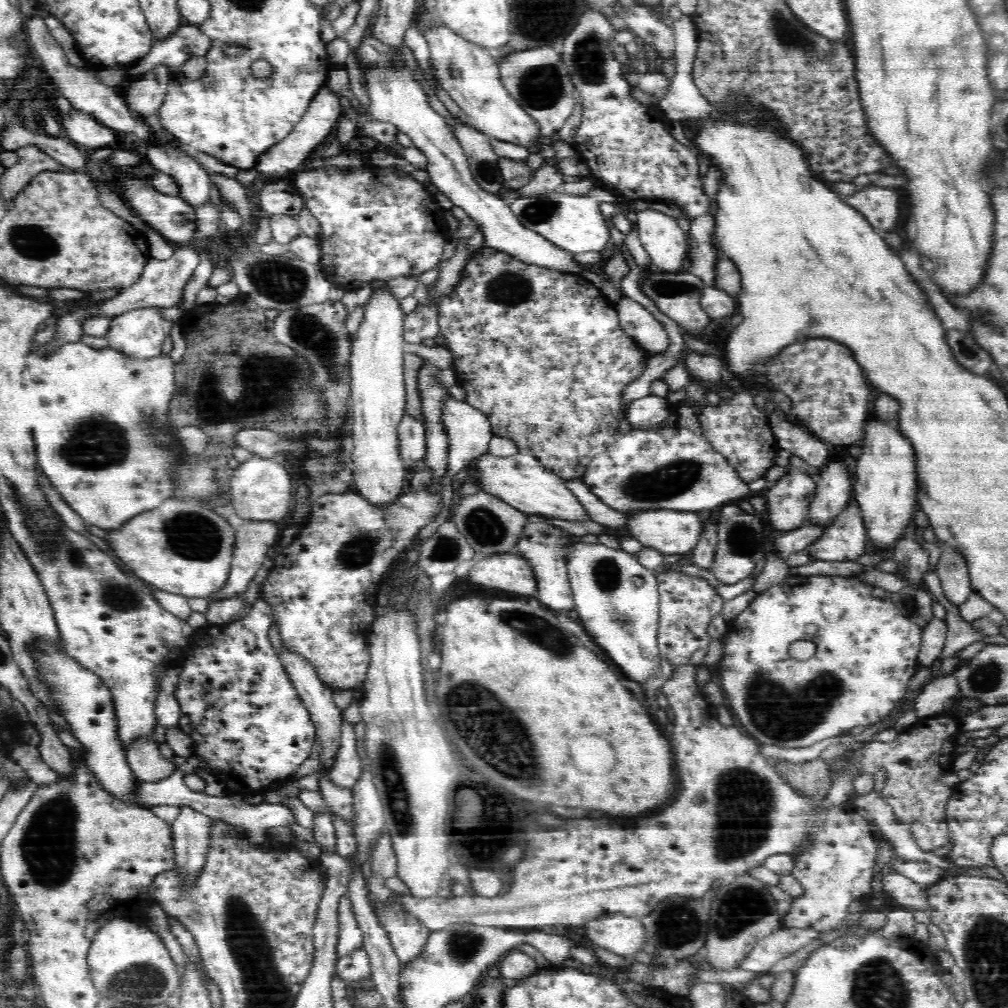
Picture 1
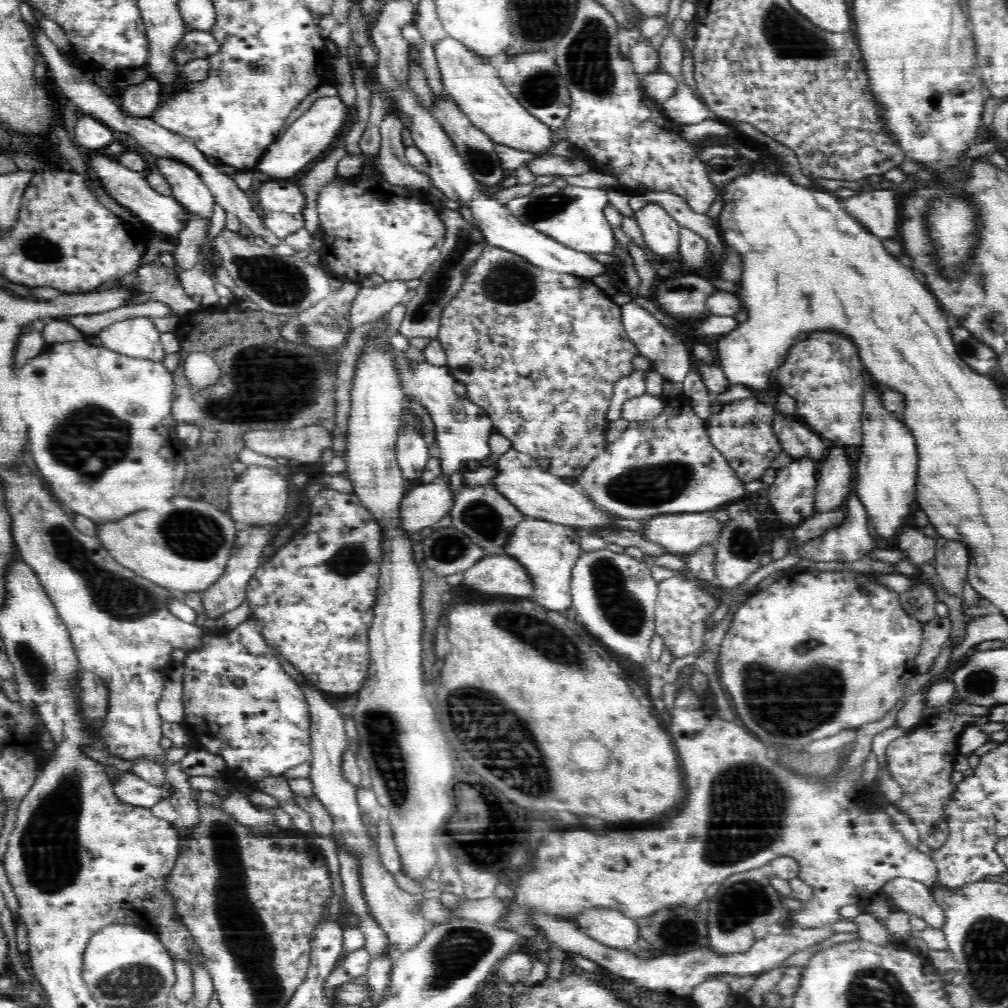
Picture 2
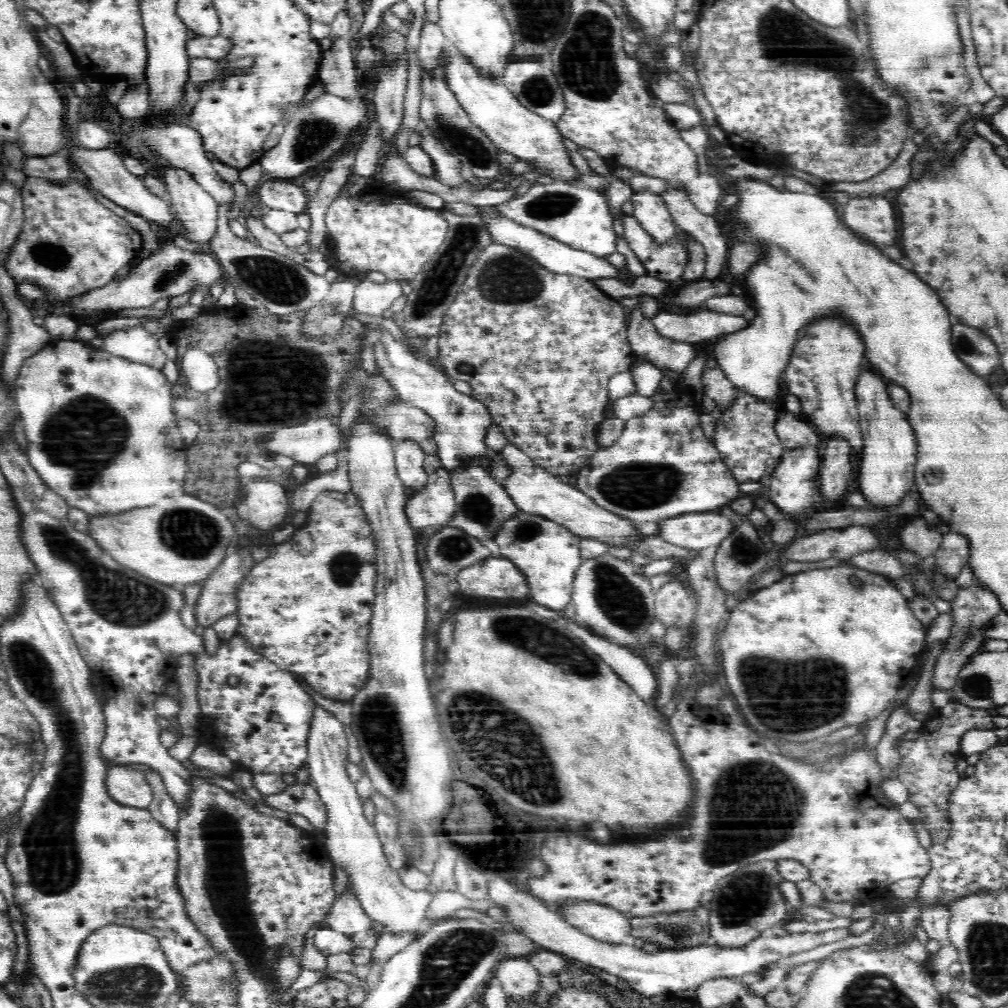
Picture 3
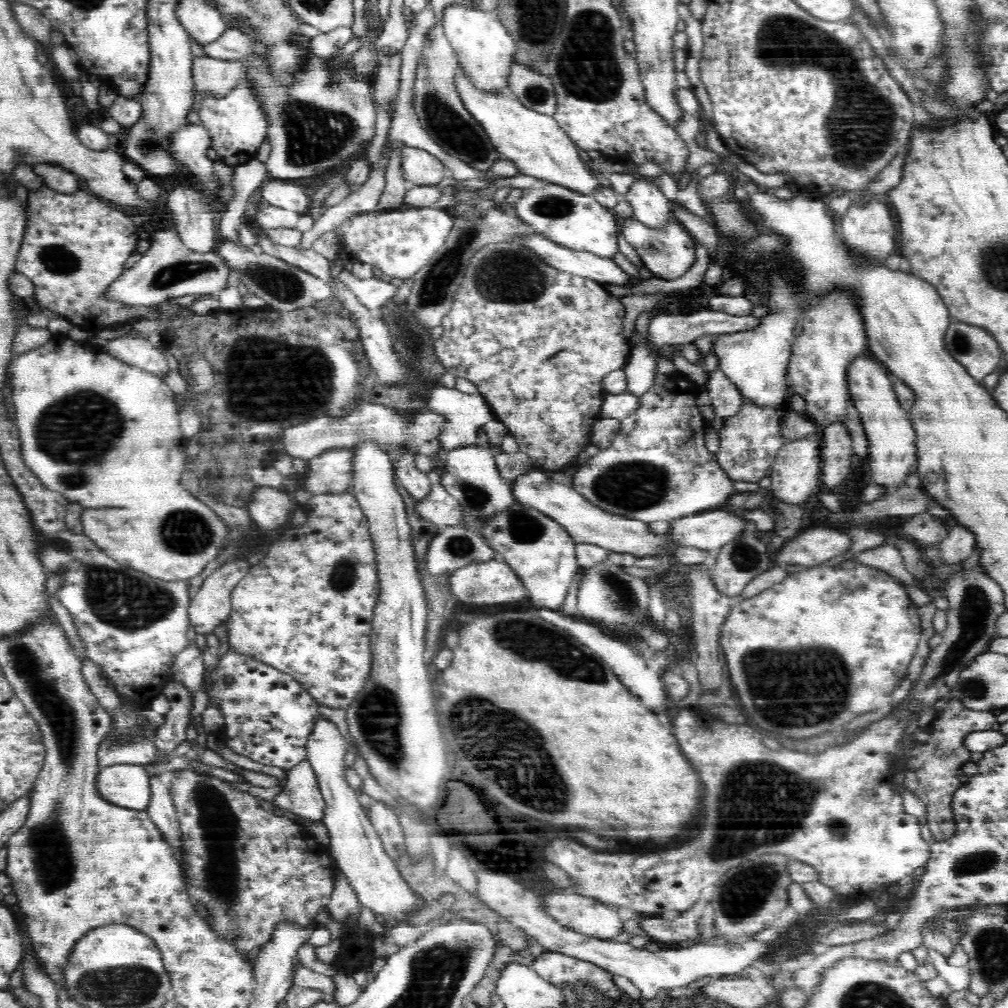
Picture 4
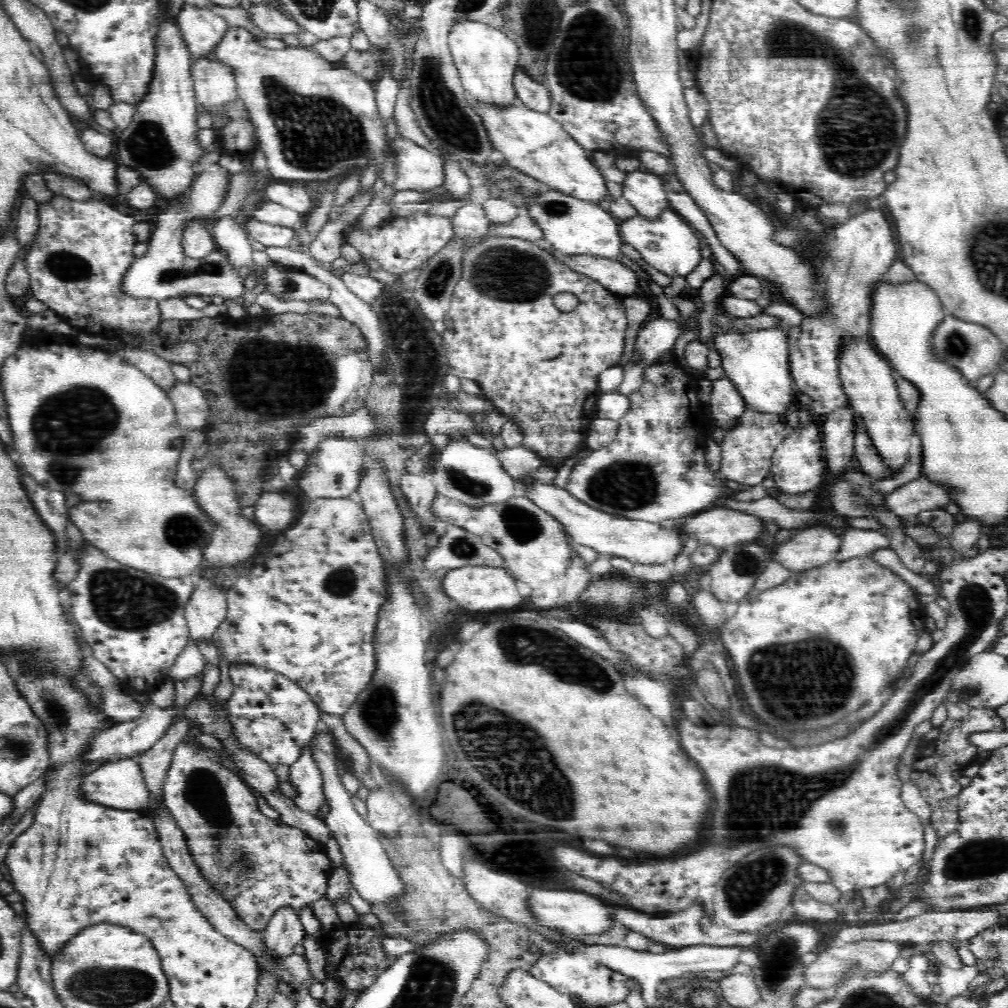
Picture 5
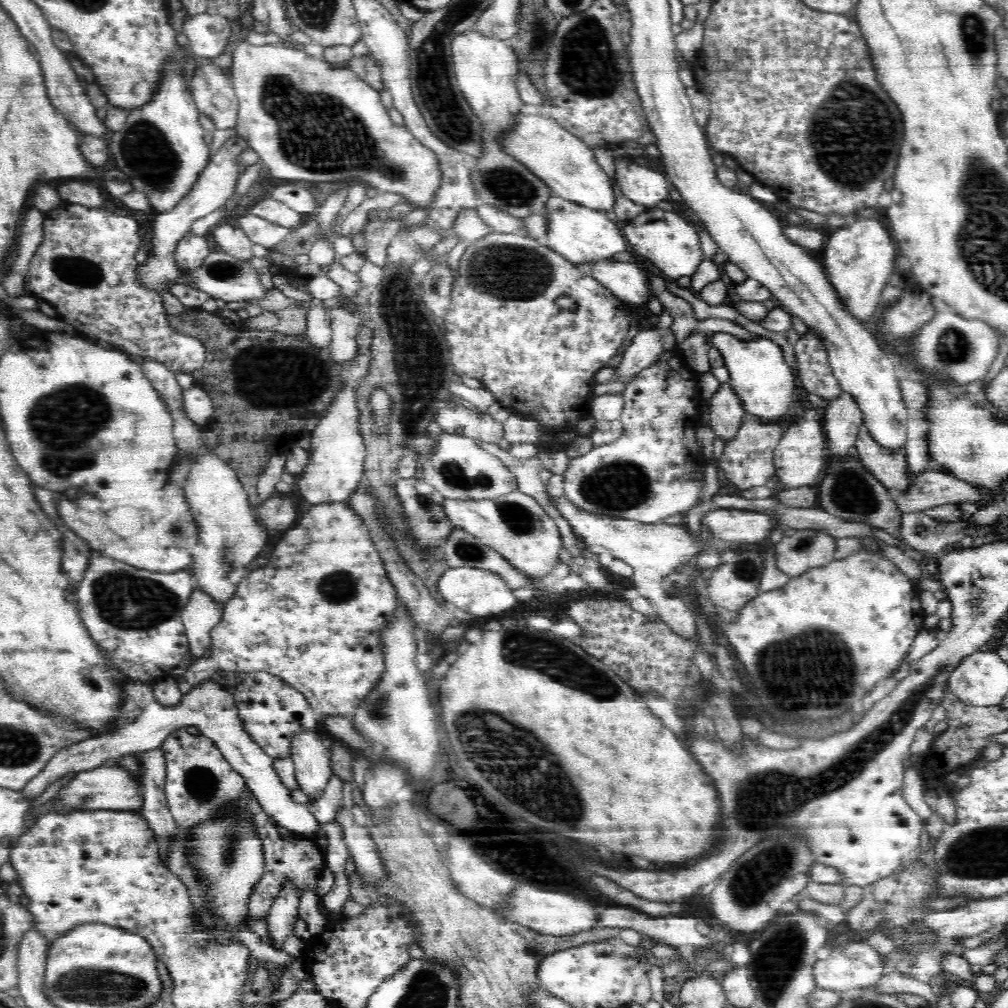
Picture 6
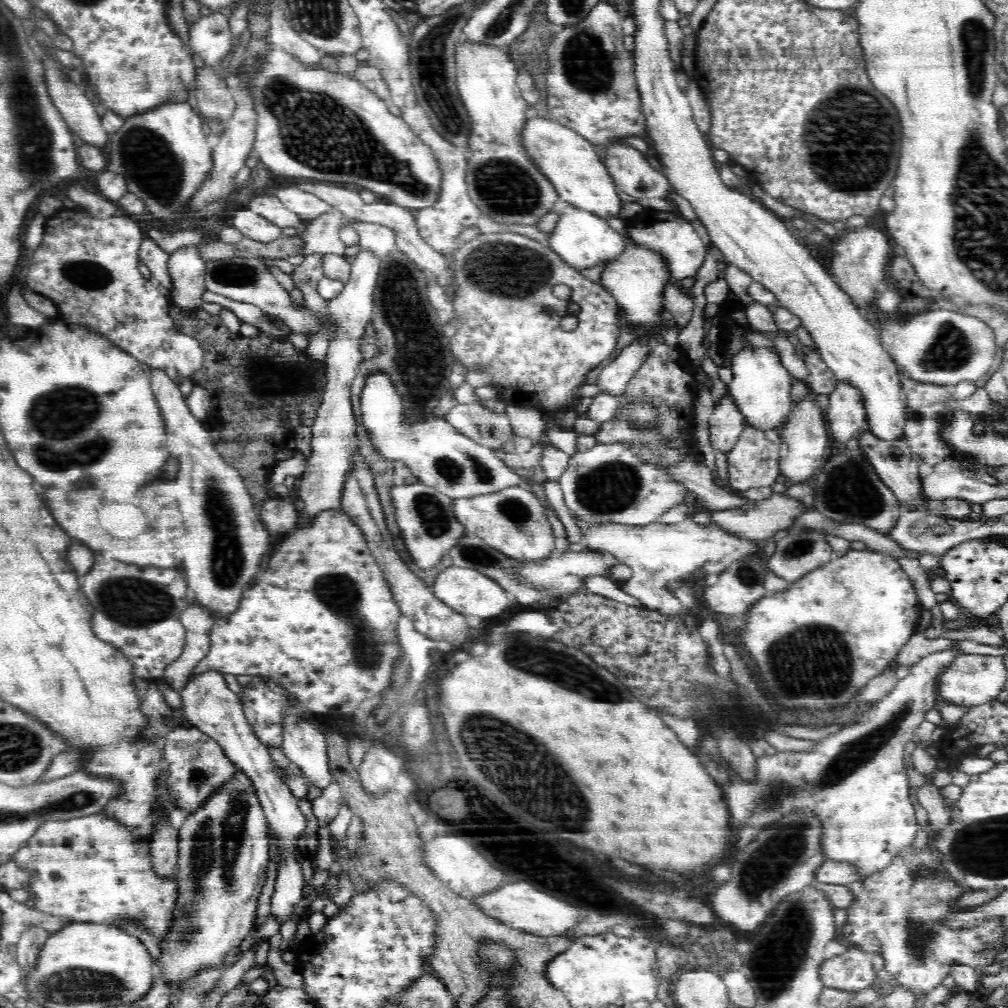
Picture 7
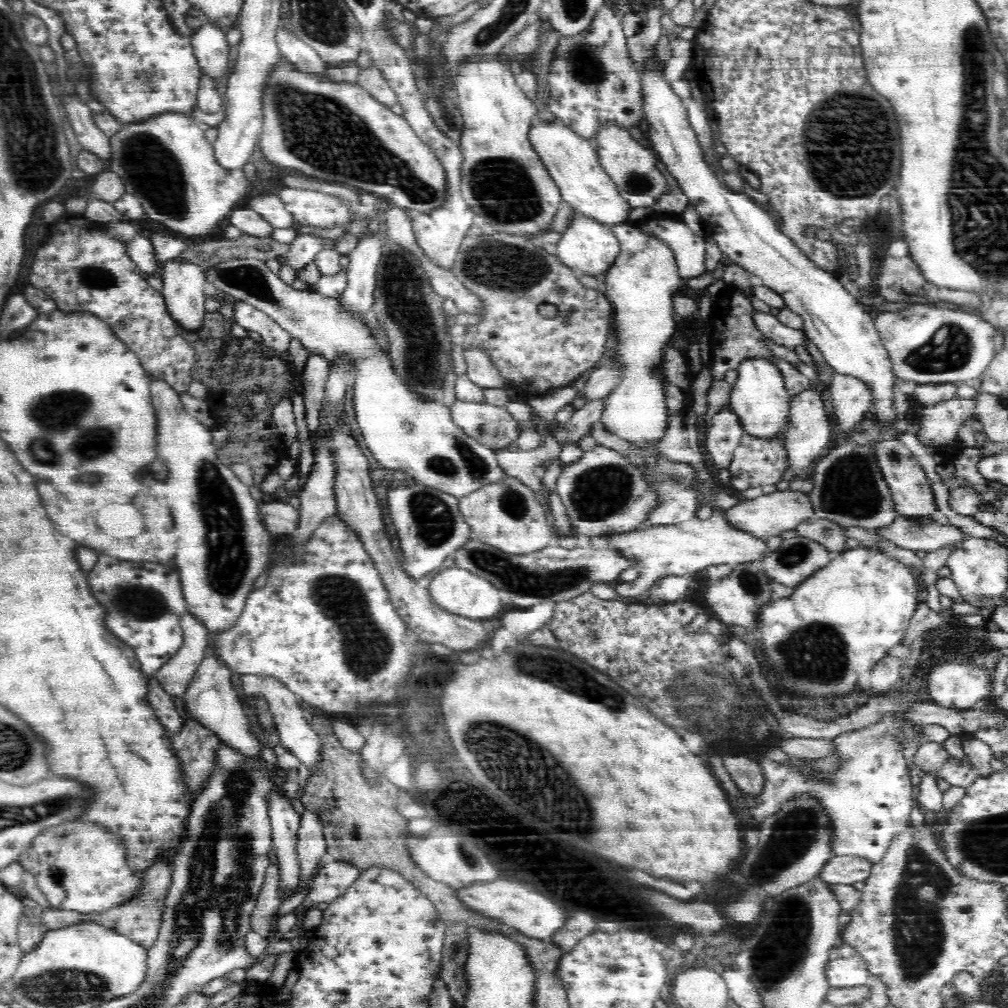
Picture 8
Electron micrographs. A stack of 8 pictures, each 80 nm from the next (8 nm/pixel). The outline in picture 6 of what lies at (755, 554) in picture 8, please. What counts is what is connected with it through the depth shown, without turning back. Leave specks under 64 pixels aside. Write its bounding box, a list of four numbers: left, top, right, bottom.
[550,496,702,640]

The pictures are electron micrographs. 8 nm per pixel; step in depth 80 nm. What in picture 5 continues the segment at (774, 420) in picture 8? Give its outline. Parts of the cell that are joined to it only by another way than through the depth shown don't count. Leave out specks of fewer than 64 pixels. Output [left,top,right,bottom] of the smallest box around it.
[711,326,792,416]

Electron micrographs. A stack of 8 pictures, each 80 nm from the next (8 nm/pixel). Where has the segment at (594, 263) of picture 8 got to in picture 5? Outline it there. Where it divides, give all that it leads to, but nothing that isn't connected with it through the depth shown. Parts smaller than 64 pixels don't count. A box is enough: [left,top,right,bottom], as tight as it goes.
[527,188,624,260]

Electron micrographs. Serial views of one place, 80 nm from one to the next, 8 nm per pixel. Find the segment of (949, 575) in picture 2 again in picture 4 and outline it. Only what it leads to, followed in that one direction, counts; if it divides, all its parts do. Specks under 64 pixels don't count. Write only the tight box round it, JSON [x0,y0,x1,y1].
[938,525,975,564]

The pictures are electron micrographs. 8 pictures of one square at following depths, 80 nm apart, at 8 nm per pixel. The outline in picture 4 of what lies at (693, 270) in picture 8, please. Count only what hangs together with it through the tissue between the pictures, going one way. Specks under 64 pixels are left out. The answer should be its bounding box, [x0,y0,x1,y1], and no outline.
[620,217,698,280]

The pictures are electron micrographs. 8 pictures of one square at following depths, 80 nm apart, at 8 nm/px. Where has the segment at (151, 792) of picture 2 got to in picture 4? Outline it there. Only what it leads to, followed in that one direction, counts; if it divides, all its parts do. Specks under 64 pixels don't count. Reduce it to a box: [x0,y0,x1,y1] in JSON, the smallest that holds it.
[95,763,151,810]

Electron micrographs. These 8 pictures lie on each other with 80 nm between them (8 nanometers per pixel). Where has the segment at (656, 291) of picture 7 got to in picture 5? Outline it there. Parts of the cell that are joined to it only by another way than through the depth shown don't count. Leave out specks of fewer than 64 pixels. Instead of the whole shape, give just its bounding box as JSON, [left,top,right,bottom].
[552,251,638,296]

